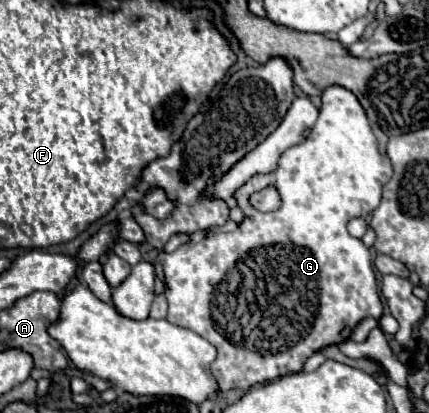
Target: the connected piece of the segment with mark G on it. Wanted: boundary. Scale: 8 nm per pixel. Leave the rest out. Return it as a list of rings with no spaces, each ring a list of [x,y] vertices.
[[[331,85],[323,91],[321,95],[321,107],[319,107],[319,119],[315,123],[315,127],[311,129],[311,135],[287,149],[283,153],[283,159],[279,159],[279,171],[273,171],[271,175],[255,175],[255,179],[249,179],[243,189],[265,189],[265,187],[275,187],[279,191],[281,197],[281,207],[277,211],[271,213],[261,213],[257,211],[245,197],[243,193],[239,193],[239,203],[243,207],[243,213],[247,215],[245,221],[241,223],[241,227],[233,233],[215,233],[215,231],[195,231],[189,235],[189,241],[183,243],[179,249],[175,249],[173,253],[161,253],[159,255],[159,263],[163,265],[163,273],[165,273],[165,297],[169,301],[169,313],[167,315],[183,315],[183,327],[189,331],[199,333],[203,339],[207,339],[211,345],[217,347],[217,359],[211,365],[213,375],[219,381],[221,391],[229,391],[229,389],[251,389],[255,385],[267,383],[271,379],[289,375],[289,373],[297,373],[301,371],[305,359],[309,359],[313,353],[329,347],[329,345],[337,345],[341,341],[347,341],[353,327],[367,319],[367,317],[375,317],[379,319],[383,313],[383,305],[379,299],[379,291],[377,291],[377,279],[373,273],[373,265],[371,265],[371,253],[369,249],[363,245],[363,241],[355,239],[349,235],[347,231],[347,223],[355,217],[367,217],[381,199],[381,189],[387,183],[387,179],[391,179],[391,161],[387,159],[387,155],[381,155],[377,149],[377,139],[371,131],[369,119],[365,115],[365,109],[361,107],[359,99],[345,87],[341,85]]]

